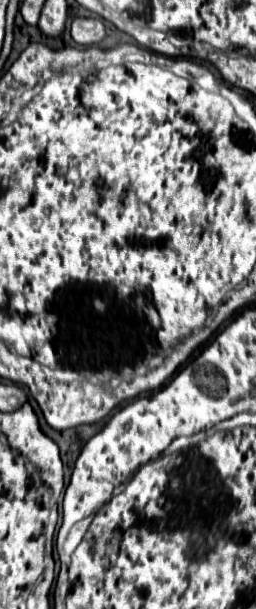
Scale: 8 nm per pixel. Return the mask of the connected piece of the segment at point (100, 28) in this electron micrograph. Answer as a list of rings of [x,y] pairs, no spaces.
[[[74,18],[72,26],[70,26],[70,34],[74,38],[76,44],[80,46],[90,46],[90,44],[98,44],[106,30],[100,18]]]

